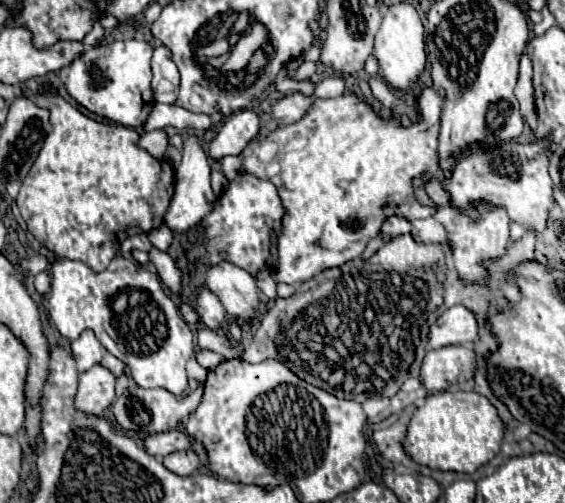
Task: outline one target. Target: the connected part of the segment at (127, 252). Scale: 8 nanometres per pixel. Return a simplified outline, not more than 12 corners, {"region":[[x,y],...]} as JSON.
{"region":[[144,233],[127,238],[121,243],[121,255],[131,258],[139,249],[149,252],[152,248]]}

